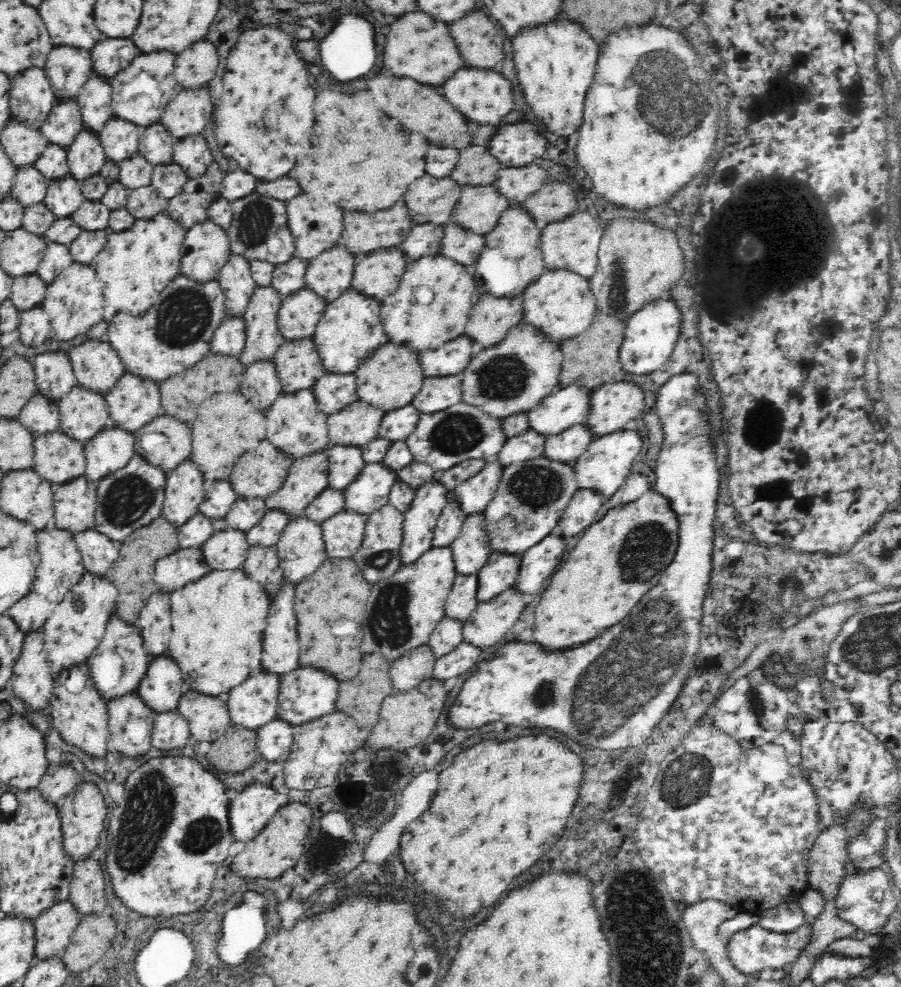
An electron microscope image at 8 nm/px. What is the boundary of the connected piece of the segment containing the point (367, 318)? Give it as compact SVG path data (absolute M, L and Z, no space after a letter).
M348 290L340 298L328 306L323 317L318 321L314 334L314 346L318 348L321 364L326 366L332 374L352 374L358 366L360 356L370 356L376 348L384 344L384 328L380 326L380 308L374 300L363 294Z

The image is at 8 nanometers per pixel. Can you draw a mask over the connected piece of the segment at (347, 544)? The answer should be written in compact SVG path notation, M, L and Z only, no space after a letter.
M343 511L322 523L325 554L329 558L353 558L364 538L367 516Z

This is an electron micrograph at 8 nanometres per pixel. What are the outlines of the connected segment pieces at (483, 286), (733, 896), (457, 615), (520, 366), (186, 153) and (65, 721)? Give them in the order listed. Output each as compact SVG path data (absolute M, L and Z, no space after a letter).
M508 208L499 225L484 238L484 246L474 262L474 280L480 294L497 298L516 298L548 270L541 248L541 227L522 208Z
M708 716L703 725L691 729L682 744L667 754L661 762L656 782L647 792L643 806L639 809L637 823L634 826L634 846L637 847L639 855L651 867L654 874L657 874L664 881L670 896L676 902L680 898L685 898L685 901L689 902L690 905L708 899L721 900L733 905L737 911L759 915L762 910L767 908L774 908L774 906L784 902L799 900L802 893L809 888L808 861L810 849L820 834L820 830L822 830L818 787L816 787L815 780L804 770L799 757L796 763L791 762L787 755L787 747L782 742L767 742L761 747L743 749L736 744L736 741L732 740L732 737L714 731L710 727L710 722L711 717Z
M477 574L456 576L445 604L445 616L463 623L480 602L476 600Z
M522 322L496 348L484 349L471 358L460 374L461 402L498 421L517 414L526 415L557 390L560 356L560 346L544 340L540 333Z
M201 134L175 141L173 163L178 164L189 179L201 177L213 162L213 156Z
M64 672L62 676L55 679L53 701L50 706L52 726L60 735L60 740L82 750L84 754L92 758L106 758L112 749L110 746L109 720L107 719L107 702L100 696L91 680L84 680L84 688L80 692L72 692L63 681L68 680L70 674Z

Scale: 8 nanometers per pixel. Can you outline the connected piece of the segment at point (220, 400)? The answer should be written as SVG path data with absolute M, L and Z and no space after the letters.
M230 393L214 394L211 402L204 402L202 414L192 422L192 462L202 472L204 480L226 480L232 472L236 460L244 454L246 440L258 436L258 440L266 440L266 418L252 410L244 398L230 398Z

